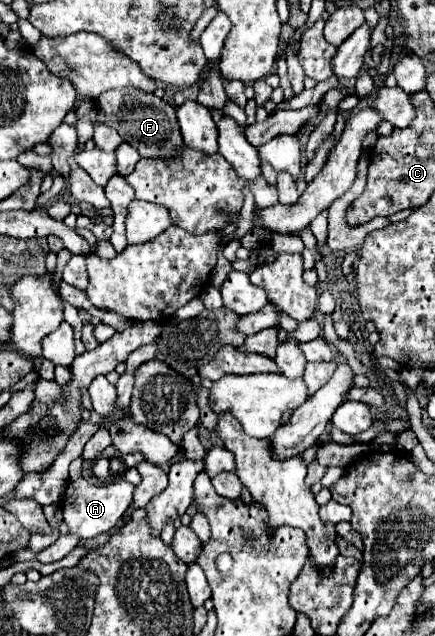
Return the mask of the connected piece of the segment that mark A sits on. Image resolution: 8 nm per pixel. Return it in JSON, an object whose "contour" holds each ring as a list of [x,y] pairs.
{"contour":[[[85,478],[69,482],[62,499],[62,501],[68,502],[61,502],[63,522],[69,526],[69,532],[79,536],[81,540],[93,538],[101,532],[109,532],[117,524],[117,520],[123,516],[123,512],[129,508],[129,504],[133,500],[133,488],[135,486],[125,480],[105,484],[105,486],[93,486]]]}

